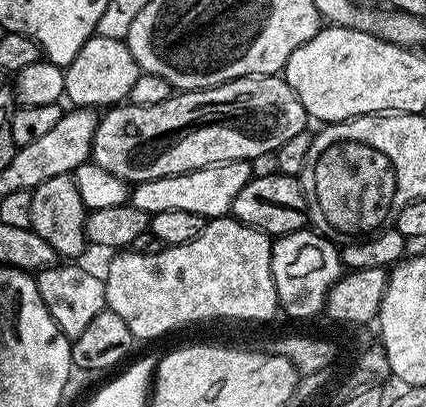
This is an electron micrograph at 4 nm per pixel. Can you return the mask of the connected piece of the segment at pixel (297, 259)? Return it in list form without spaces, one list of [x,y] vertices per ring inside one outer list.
[[[313,228],[280,235],[271,252],[271,276],[275,280],[280,309],[293,318],[313,318],[324,311],[329,290],[341,279],[341,250],[328,242],[324,233]]]

